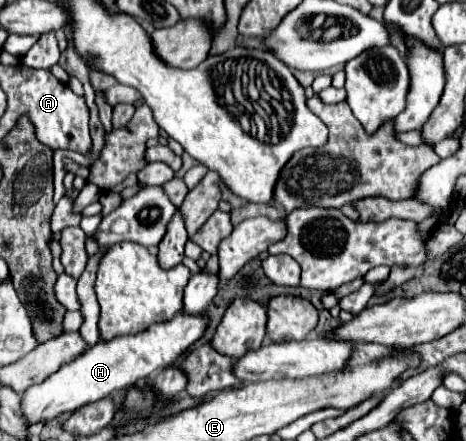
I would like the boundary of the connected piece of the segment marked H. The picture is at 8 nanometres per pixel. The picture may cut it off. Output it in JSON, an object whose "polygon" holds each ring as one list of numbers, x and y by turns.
{"polygon":[[204,273,192,275,192,279,184,289,182,313,174,315,170,321,154,323,142,333,122,335,108,343,96,343,94,347,78,355,72,363,62,365,56,373,52,373,42,383,28,387,20,397,20,409,26,423,32,425,38,421,52,421,62,413,70,413,86,403,98,401,116,389,132,387,136,381,146,379,150,373,172,365,194,341,202,337,208,325,208,319,202,311,206,311,216,291,218,291,216,275,204,275]]}

